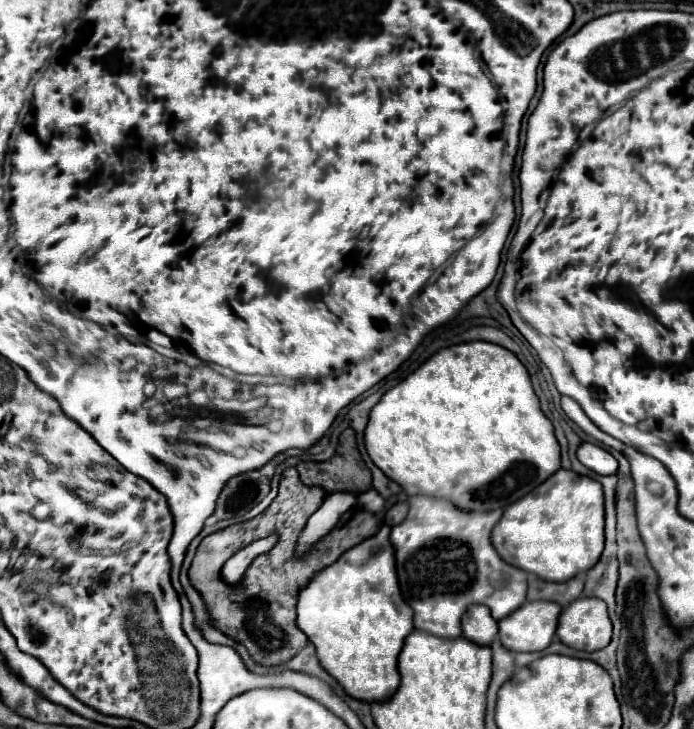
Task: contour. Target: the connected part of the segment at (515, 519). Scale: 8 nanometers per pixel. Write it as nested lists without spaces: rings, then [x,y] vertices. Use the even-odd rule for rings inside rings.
[[[558,470],[552,474],[542,486],[534,488],[530,494],[520,498],[518,502],[510,504],[500,522],[492,530],[492,544],[498,550],[498,554],[504,558],[504,562],[524,570],[532,572],[542,580],[548,582],[566,582],[574,578],[578,572],[590,570],[602,550],[604,550],[604,496],[602,496],[602,486],[588,478],[588,476],[578,476],[572,470]]]

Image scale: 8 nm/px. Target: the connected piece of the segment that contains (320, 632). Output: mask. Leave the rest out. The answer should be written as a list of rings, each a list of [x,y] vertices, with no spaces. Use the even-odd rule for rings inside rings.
[[[382,524],[380,530],[360,542],[358,546],[350,548],[348,552],[344,552],[330,568],[322,570],[316,574],[314,582],[310,582],[298,596],[298,628],[308,636],[308,640],[314,644],[316,648],[316,654],[318,654],[318,660],[326,666],[326,672],[338,680],[338,684],[344,688],[344,692],[356,700],[362,700],[362,702],[386,702],[386,696],[390,698],[390,694],[394,694],[394,690],[398,690],[398,650],[402,650],[402,642],[406,638],[406,634],[410,634],[410,630],[414,630],[412,626],[412,612],[410,612],[410,606],[406,606],[402,594],[400,594],[400,588],[398,588],[398,578],[394,574],[394,550],[392,550],[392,544],[390,544],[390,526]]]

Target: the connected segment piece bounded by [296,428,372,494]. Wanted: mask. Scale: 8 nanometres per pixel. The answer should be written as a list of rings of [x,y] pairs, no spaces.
[[[346,428],[342,434],[340,434],[340,440],[338,440],[338,448],[336,448],[336,454],[328,460],[328,462],[300,462],[296,466],[298,474],[300,474],[300,480],[306,484],[306,486],[320,486],[322,490],[326,490],[326,494],[332,494],[332,492],[352,492],[352,494],[362,494],[366,490],[370,490],[370,482],[372,482],[372,476],[370,476],[370,470],[364,466],[362,458],[360,458],[360,452],[356,448],[356,438],[354,438],[354,430],[352,428]]]

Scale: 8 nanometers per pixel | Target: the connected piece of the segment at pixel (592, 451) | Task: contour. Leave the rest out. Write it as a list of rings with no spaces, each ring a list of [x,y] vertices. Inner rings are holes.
[[[582,442],[578,452],[576,452],[576,458],[592,472],[600,474],[600,476],[608,476],[608,474],[616,474],[616,468],[618,468],[618,462],[612,454],[608,454],[606,450],[602,450],[600,446],[596,444],[590,444],[590,442]]]

